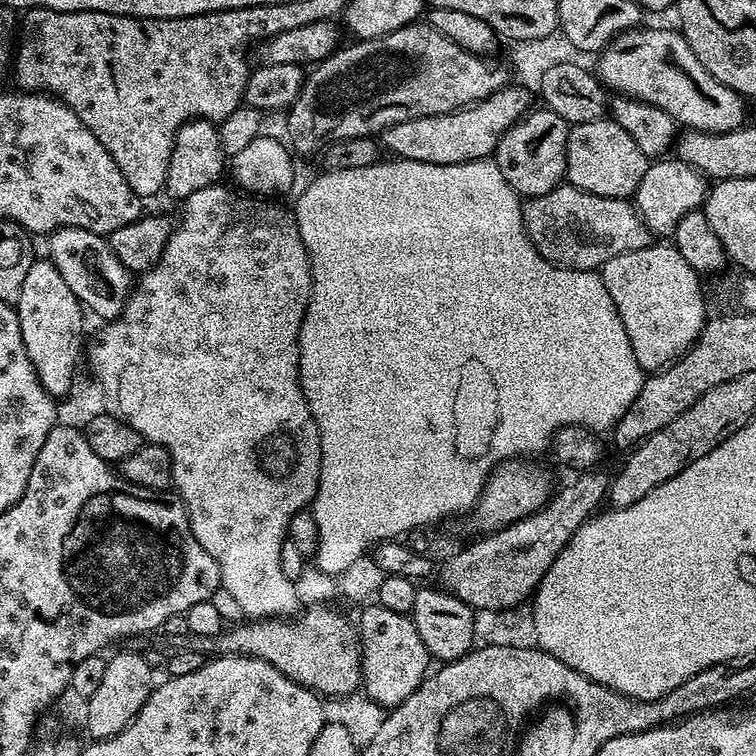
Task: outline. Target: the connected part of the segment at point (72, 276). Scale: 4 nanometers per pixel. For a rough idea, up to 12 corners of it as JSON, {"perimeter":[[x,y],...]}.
{"perimeter":[[58,228],[47,259],[81,305],[116,319],[134,287],[99,232]]}

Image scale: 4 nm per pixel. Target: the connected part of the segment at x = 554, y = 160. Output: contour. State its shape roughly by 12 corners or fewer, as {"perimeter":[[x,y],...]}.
{"perimeter":[[529,111],[494,159],[521,198],[566,180],[569,125]]}

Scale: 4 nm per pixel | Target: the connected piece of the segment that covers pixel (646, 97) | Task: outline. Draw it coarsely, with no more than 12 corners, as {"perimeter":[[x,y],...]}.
{"perimeter":[[637,26],[599,53],[613,93],[693,132],[745,123],[745,101],[684,35]]}

